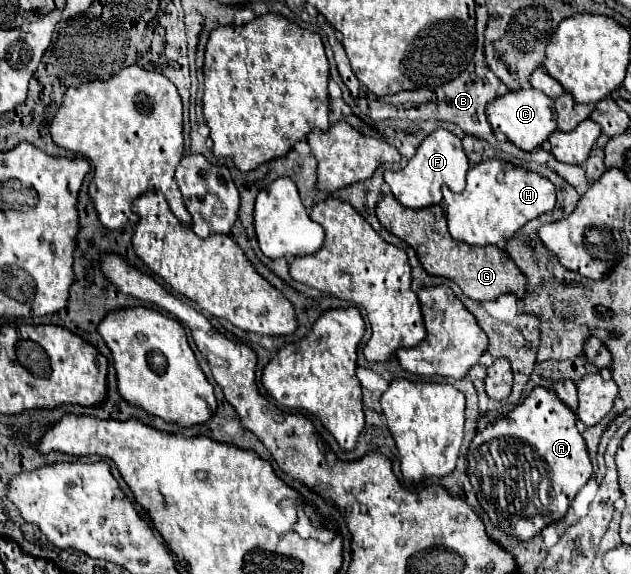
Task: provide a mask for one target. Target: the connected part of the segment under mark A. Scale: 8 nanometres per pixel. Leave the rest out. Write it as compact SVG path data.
M535 387L511 413L475 435L475 439L479 435L511 435L511 443L509 439L505 443L471 443L467 453L467 475L479 505L505 535L529 541L543 527L563 519L577 491L591 477L593 467L575 421L575 413L553 391Z

